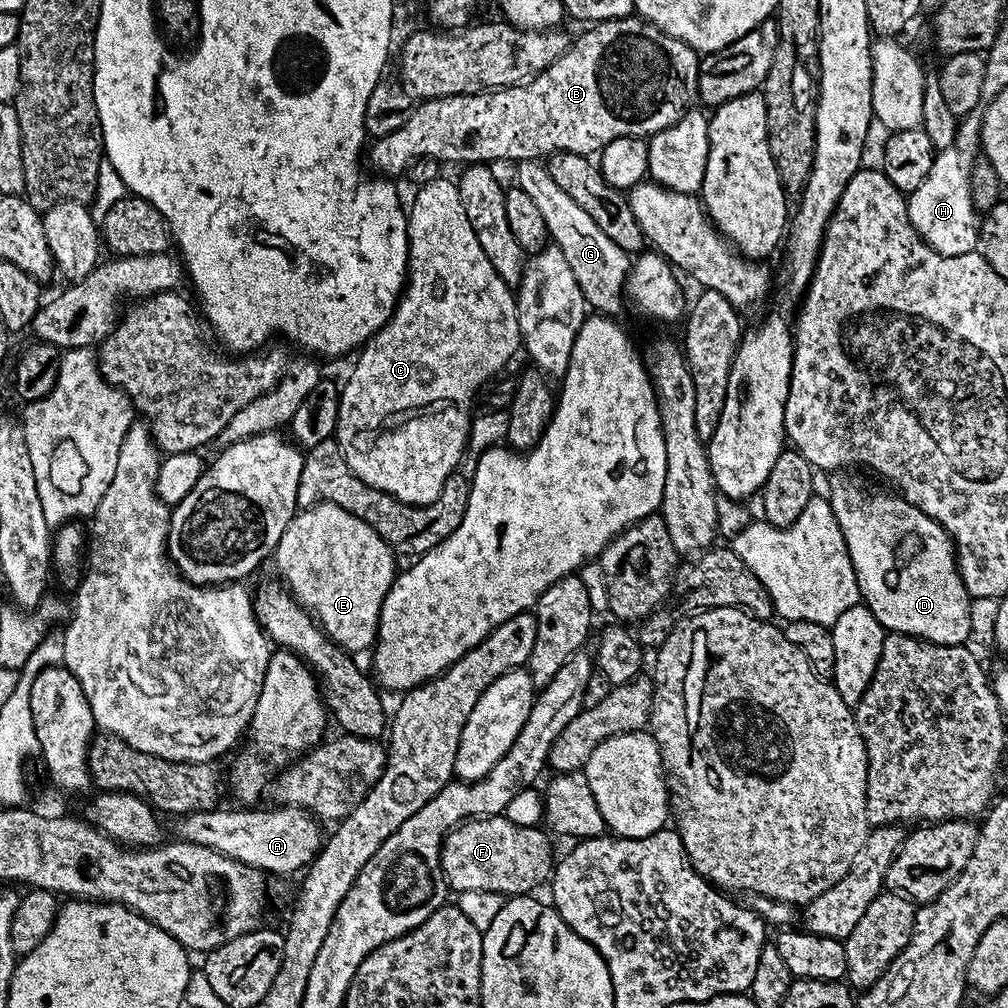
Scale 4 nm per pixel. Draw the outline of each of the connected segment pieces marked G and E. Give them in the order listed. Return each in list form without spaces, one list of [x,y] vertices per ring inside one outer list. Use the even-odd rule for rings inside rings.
[[[534,160],[517,163],[516,186],[526,192],[538,207],[538,212],[546,221],[549,239],[556,243],[574,278],[582,291],[585,305],[599,315],[616,316],[622,308],[622,298],[626,294],[628,273],[632,260],[612,239],[607,238],[598,224],[590,218],[586,210],[572,198],[552,178],[547,167]]]
[[[317,502],[293,516],[278,542],[275,560],[288,591],[312,613],[316,623],[339,648],[349,654],[357,654],[367,648],[369,651],[375,645],[382,604],[398,575],[397,557],[377,532],[370,534],[370,530],[354,526],[352,520],[332,520],[332,504]]]

